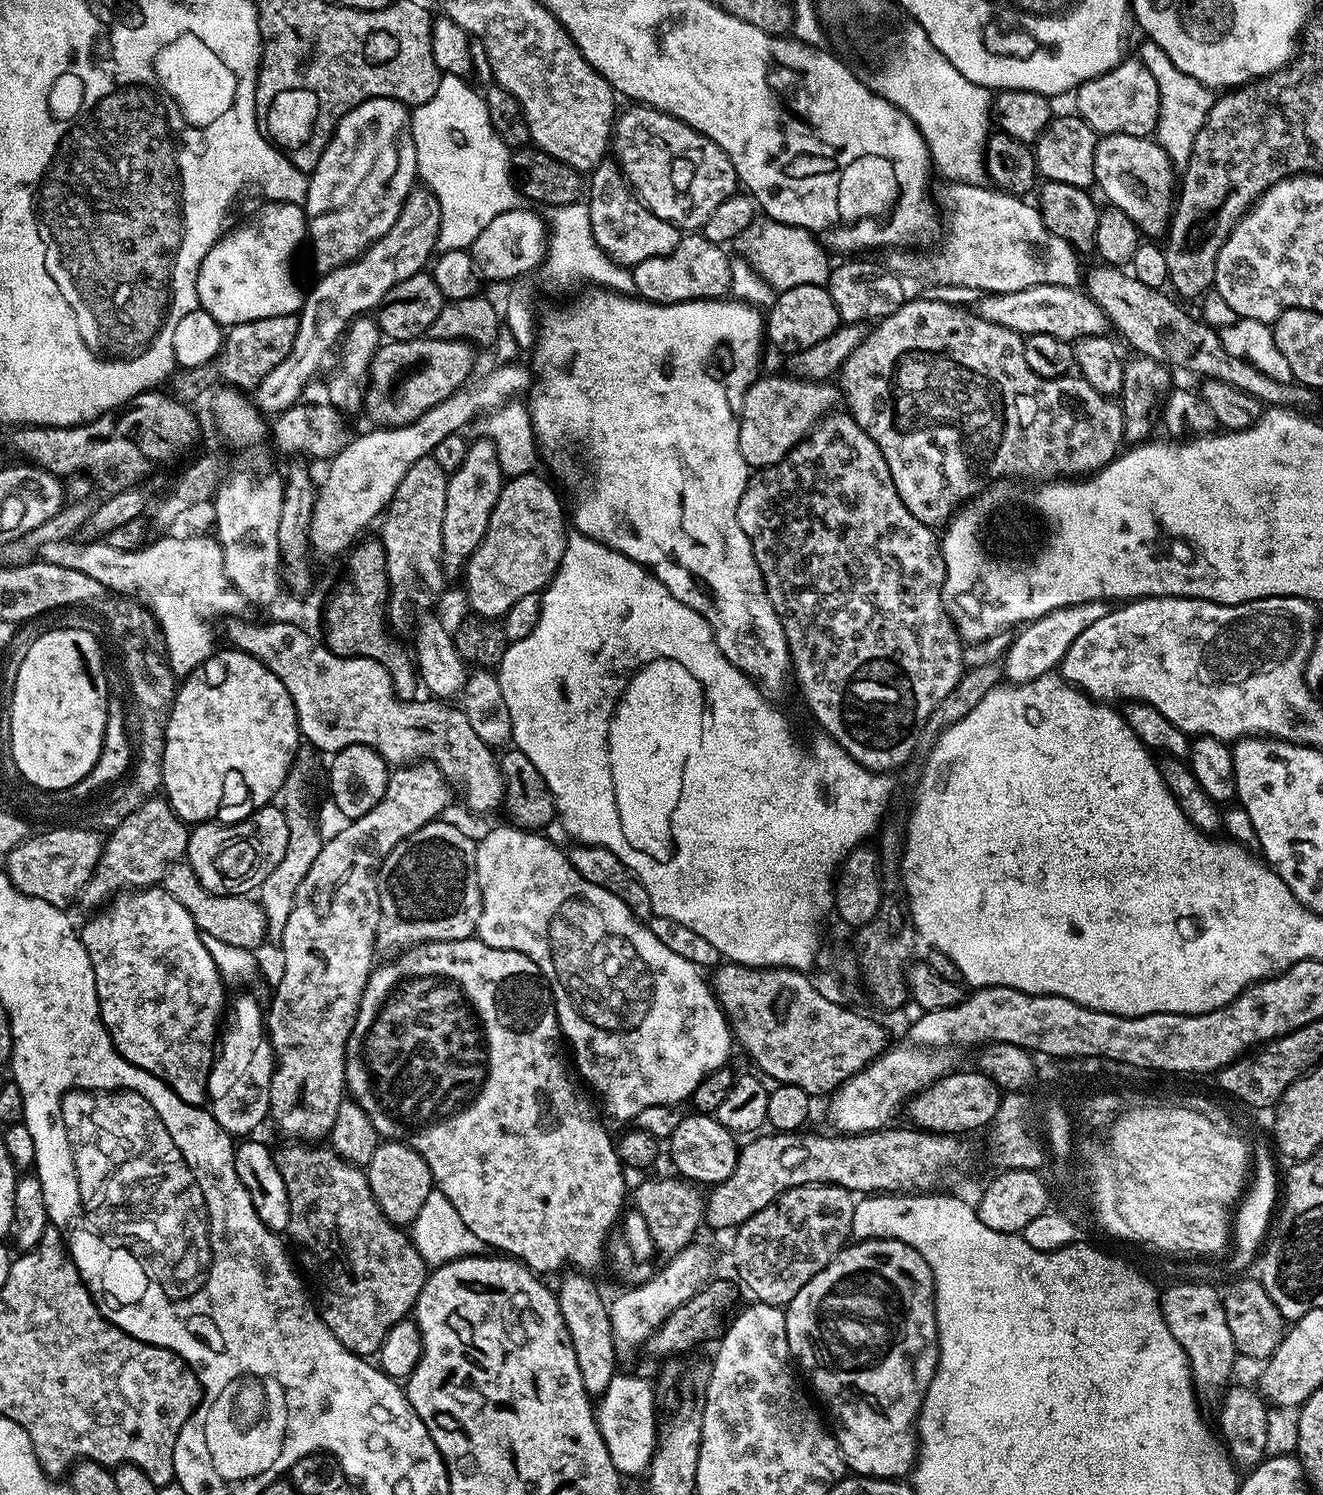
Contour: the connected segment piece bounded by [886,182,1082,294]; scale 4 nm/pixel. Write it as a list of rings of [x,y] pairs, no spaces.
[[[959,182],[941,185],[940,196],[948,207],[948,229],[940,249],[929,260],[919,260],[908,250],[889,251],[886,264],[893,272],[905,277],[925,276],[936,284],[973,288],[976,294],[1013,292],[1030,286],[1074,288],[1081,283],[1081,257],[1071,244],[1049,230],[1035,203],[1027,204],[1027,199],[992,186]]]

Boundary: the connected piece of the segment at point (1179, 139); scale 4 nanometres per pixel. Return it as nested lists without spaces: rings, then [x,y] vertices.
[[[1145,39],[1144,45],[1138,52],[1138,59],[1144,63],[1146,70],[1158,82],[1158,98],[1160,99],[1160,113],[1154,133],[1155,142],[1166,152],[1173,165],[1183,166],[1192,159],[1197,147],[1196,135],[1206,122],[1214,103],[1213,89],[1208,88],[1198,78],[1190,78],[1190,74],[1182,74],[1170,58],[1166,58],[1166,50],[1154,41]]]

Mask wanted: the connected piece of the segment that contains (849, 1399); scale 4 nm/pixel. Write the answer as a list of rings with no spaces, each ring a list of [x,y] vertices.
[[[864,1238],[861,1244],[849,1243],[840,1249],[840,1253],[786,1305],[786,1338],[791,1359],[808,1371],[808,1380],[812,1388],[828,1403],[832,1416],[836,1419],[834,1435],[844,1455],[844,1463],[857,1476],[878,1476],[881,1478],[904,1478],[913,1471],[918,1451],[918,1437],[914,1427],[922,1402],[926,1398],[926,1390],[936,1373],[940,1351],[938,1350],[938,1326],[936,1325],[936,1291],[930,1266],[926,1266],[926,1258],[918,1254],[910,1246],[891,1238]]]

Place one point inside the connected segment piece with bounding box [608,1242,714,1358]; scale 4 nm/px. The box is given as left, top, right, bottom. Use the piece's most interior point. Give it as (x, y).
(639, 1311)

